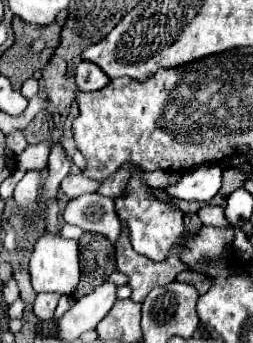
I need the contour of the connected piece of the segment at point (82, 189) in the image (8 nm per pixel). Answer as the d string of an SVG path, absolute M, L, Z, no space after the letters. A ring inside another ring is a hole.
M70 173L68 177L64 177L64 181L60 185L64 195L68 195L70 199L74 199L82 193L94 193L94 191L98 191L98 187L100 187L100 181L92 181L88 177L84 177L82 173L76 173L76 175Z

